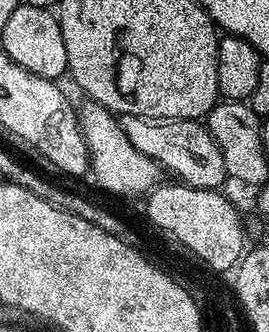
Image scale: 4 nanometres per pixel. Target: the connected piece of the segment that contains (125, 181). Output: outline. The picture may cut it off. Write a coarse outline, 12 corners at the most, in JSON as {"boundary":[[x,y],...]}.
{"boundary":[[100,103],[78,111],[91,178],[112,195],[147,196],[162,168],[130,145]]}

